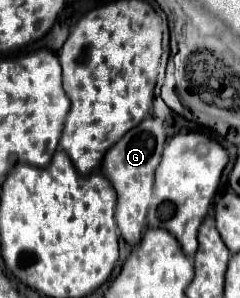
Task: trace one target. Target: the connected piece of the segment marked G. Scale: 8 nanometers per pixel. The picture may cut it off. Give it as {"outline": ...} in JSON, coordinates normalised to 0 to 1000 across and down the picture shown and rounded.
{"outline":[[[617,386],[567,433],[542,433],[442,520],[433,520],[433,587],[458,601],[492,648],[492,688],[483,688],[483,748],[500,762],[500,782],[525,815],[567,822],[592,795],[600,755],[608,755],[608,708],[642,648],[642,581],[667,554],[667,527],[692,487],[692,446],[683,413]]]}

